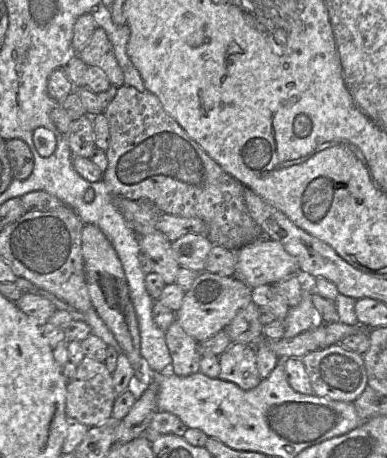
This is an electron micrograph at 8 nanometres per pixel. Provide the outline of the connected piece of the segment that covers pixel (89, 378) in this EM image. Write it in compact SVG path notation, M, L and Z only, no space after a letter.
M85 356L77 366L75 378L67 384L66 415L88 428L97 426L112 416L116 397L112 374L105 363Z

